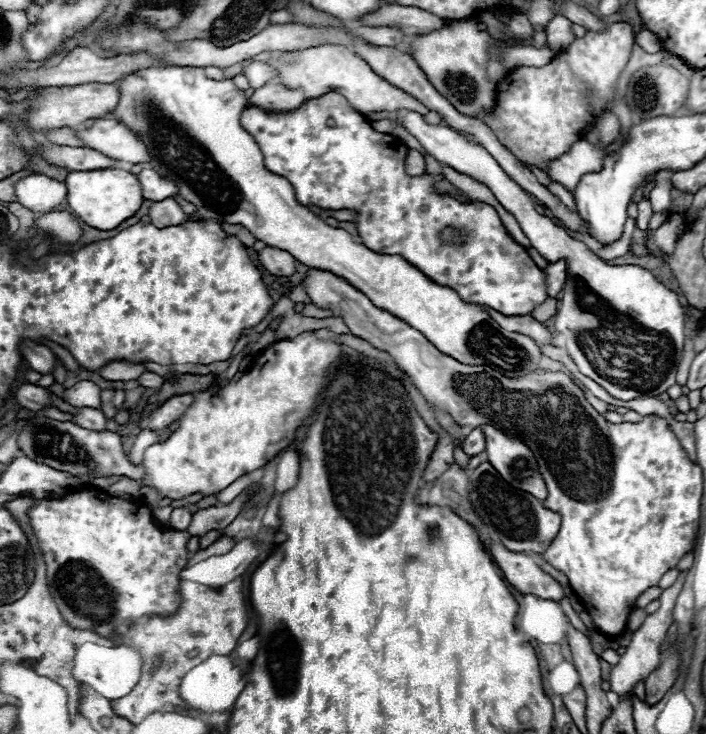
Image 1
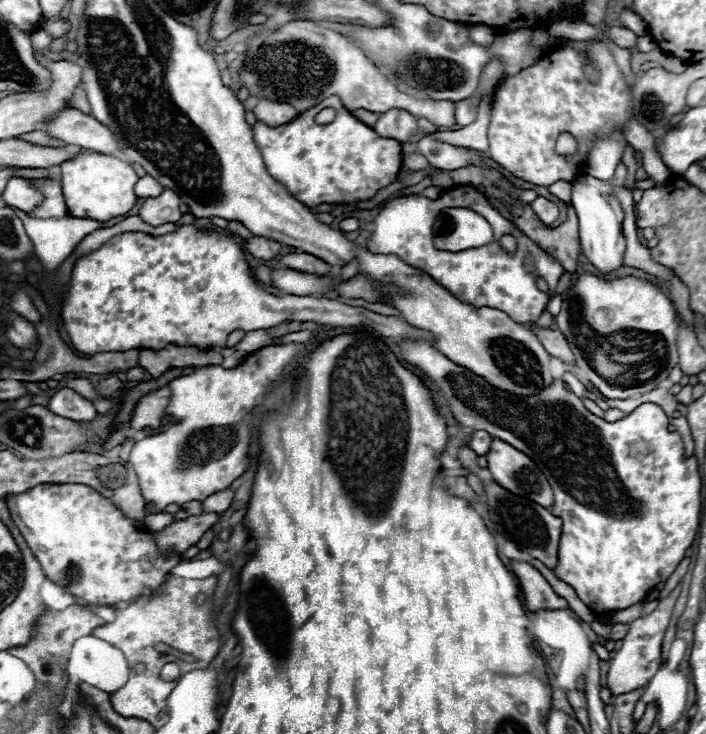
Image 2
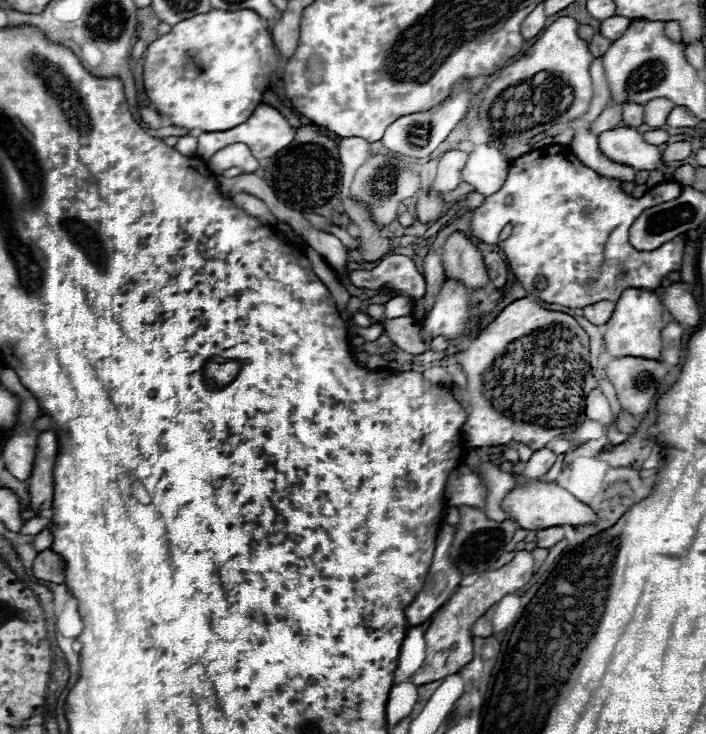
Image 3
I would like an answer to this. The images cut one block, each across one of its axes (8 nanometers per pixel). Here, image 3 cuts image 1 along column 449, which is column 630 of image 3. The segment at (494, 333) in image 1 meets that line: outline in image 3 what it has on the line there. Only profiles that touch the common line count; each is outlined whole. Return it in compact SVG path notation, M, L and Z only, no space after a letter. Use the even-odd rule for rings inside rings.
M628 288L622 292L620 300L616 302L616 310L612 318L606 322L608 330L604 334L606 348L610 356L640 356L640 358L660 358L662 342L660 342L660 330L664 328L662 322L664 306L656 292L644 290L644 288Z

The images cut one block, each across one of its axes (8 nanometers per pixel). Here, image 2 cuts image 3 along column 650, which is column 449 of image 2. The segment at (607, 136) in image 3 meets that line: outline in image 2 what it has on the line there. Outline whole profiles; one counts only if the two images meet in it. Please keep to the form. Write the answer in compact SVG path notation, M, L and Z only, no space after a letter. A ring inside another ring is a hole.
M432 138L418 140L414 144L414 152L420 152L434 168L442 168L442 170L452 171L470 164L482 164L482 158L472 154L470 150L446 142L436 142Z

